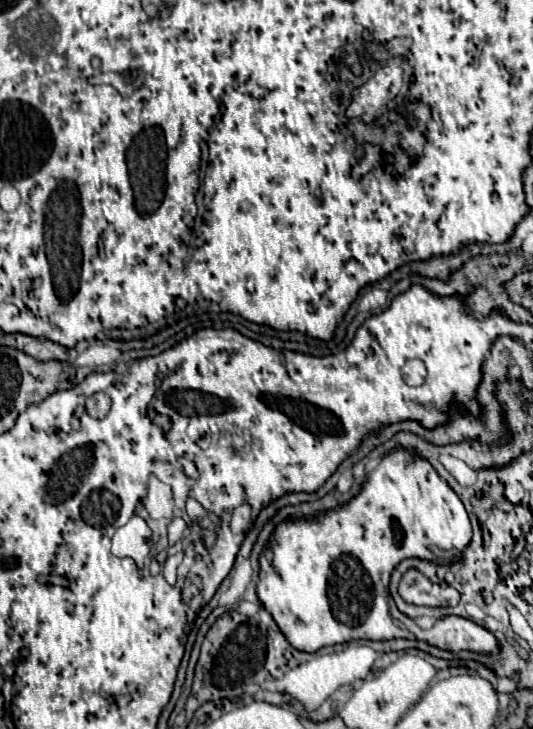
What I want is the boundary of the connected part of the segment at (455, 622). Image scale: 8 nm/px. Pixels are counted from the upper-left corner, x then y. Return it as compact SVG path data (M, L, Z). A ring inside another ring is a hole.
M397 449L381 459L377 469L373 469L361 489L361 493L351 499L347 505L331 509L323 515L323 523L313 519L295 519L281 523L273 535L277 545L265 549L259 557L261 571L257 583L257 595L263 607L271 613L279 625L285 639L297 651L315 653L325 645L337 645L347 641L389 641L389 639L419 639L433 647L457 653L473 651L481 655L493 655L501 651L501 645L493 633L485 627L461 619L461 617L443 617L437 619L429 631L423 631L415 621L403 615L391 593L389 579L393 569L403 559L427 559L431 563L455 563L461 559L465 547L471 543L471 523L469 515L455 495L455 491L437 475L429 461L415 457L409 449Z

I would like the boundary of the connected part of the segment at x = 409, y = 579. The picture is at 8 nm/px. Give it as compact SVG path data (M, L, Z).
M409 569L401 583L399 593L407 603L413 605L427 605L427 607L447 607L457 605L459 593L457 591L443 591L441 585L431 583L425 575L421 575L417 569Z

